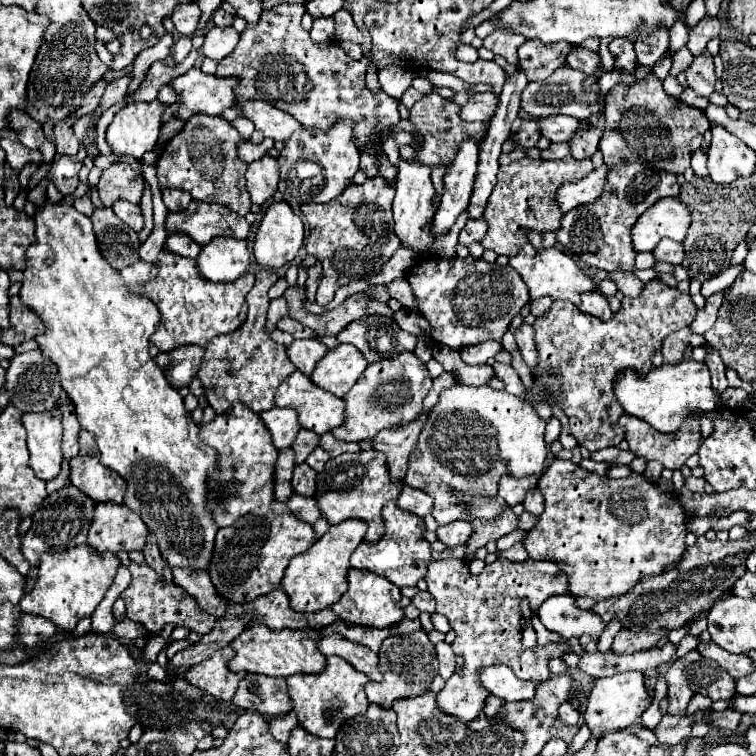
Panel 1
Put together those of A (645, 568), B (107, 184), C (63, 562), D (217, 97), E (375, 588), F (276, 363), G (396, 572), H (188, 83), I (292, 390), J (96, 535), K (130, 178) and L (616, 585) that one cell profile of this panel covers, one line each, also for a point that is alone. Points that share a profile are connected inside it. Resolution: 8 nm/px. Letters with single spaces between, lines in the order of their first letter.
A L
B K
C
D H
E
F
G
I
J

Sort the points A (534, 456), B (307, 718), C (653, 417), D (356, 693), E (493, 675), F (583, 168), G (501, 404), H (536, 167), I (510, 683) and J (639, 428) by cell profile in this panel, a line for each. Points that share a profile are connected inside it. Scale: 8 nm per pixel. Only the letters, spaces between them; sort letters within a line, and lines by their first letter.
A G
B D
C
E I
F H
J

